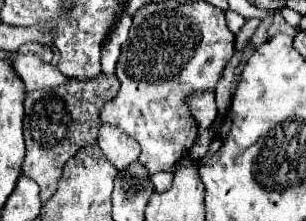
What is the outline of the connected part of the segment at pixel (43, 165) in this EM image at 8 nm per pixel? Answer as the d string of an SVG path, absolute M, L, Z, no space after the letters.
M99 74L85 82L69 80L63 86L43 88L27 92L23 136L27 144L27 156L23 160L23 174L33 178L41 188L41 200L47 200L57 190L57 180L69 158L75 156L83 146L97 142L99 132L99 110L119 90L115 74Z

